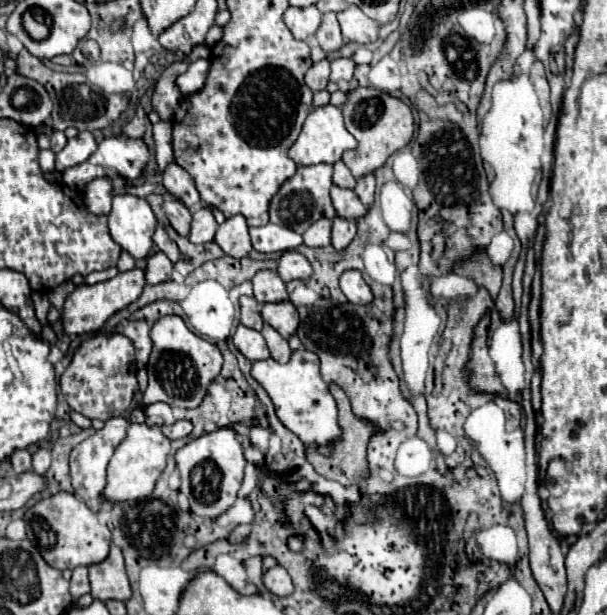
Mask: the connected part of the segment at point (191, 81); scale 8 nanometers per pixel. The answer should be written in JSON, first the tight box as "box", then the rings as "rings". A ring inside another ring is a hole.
{"box":[175,60,209,96],"rings":[[[195,60],[187,72],[179,74],[175,80],[175,86],[181,90],[183,96],[191,96],[203,90],[205,78],[207,78],[207,70],[209,70],[209,60]]]}

